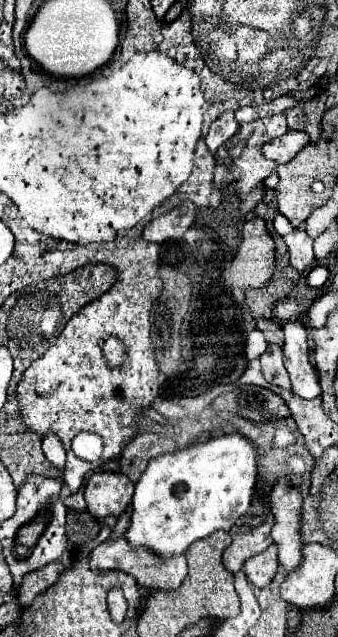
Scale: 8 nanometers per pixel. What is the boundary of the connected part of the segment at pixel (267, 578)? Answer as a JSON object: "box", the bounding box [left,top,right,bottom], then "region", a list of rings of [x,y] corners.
{"box":[243,544,277,588],"region":[[[271,544],[265,552],[251,556],[251,560],[245,562],[243,570],[253,586],[265,588],[277,572],[277,544]]]}

